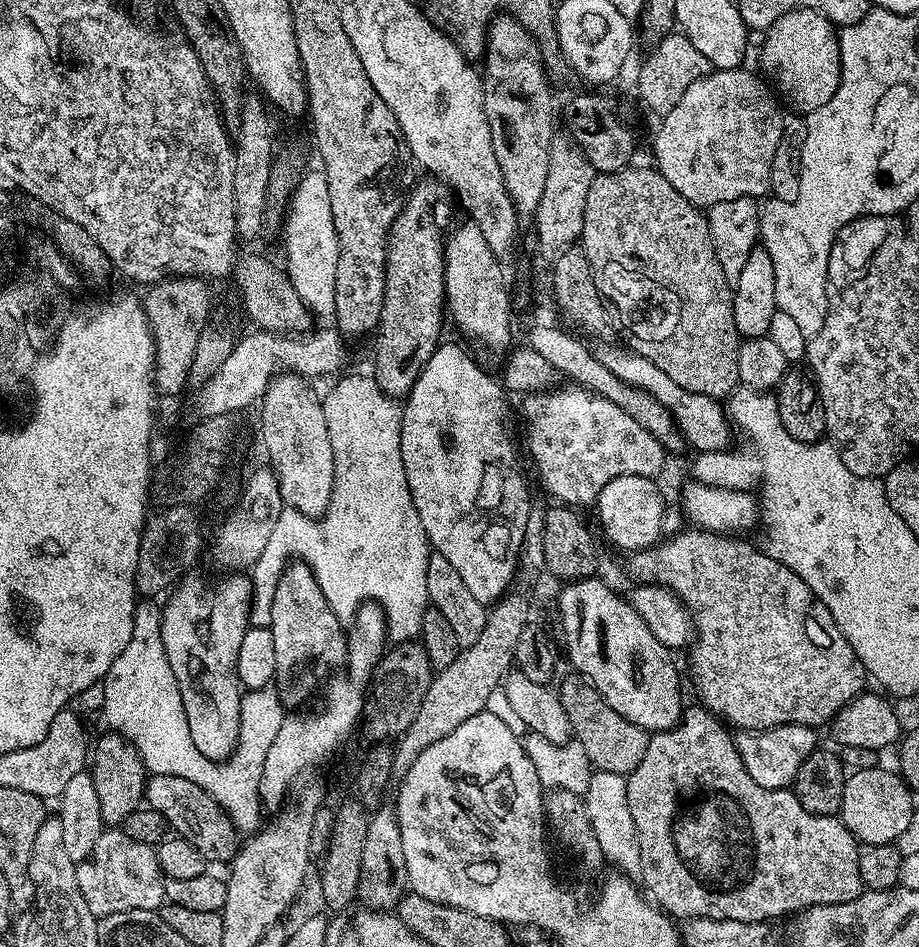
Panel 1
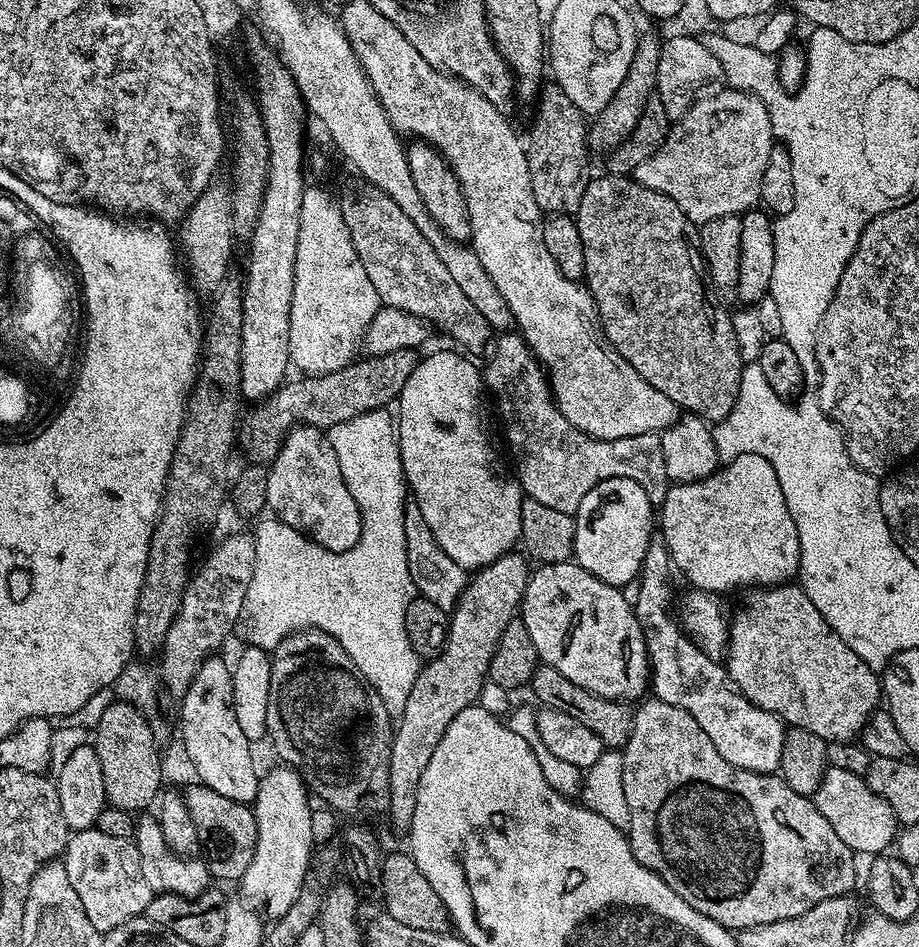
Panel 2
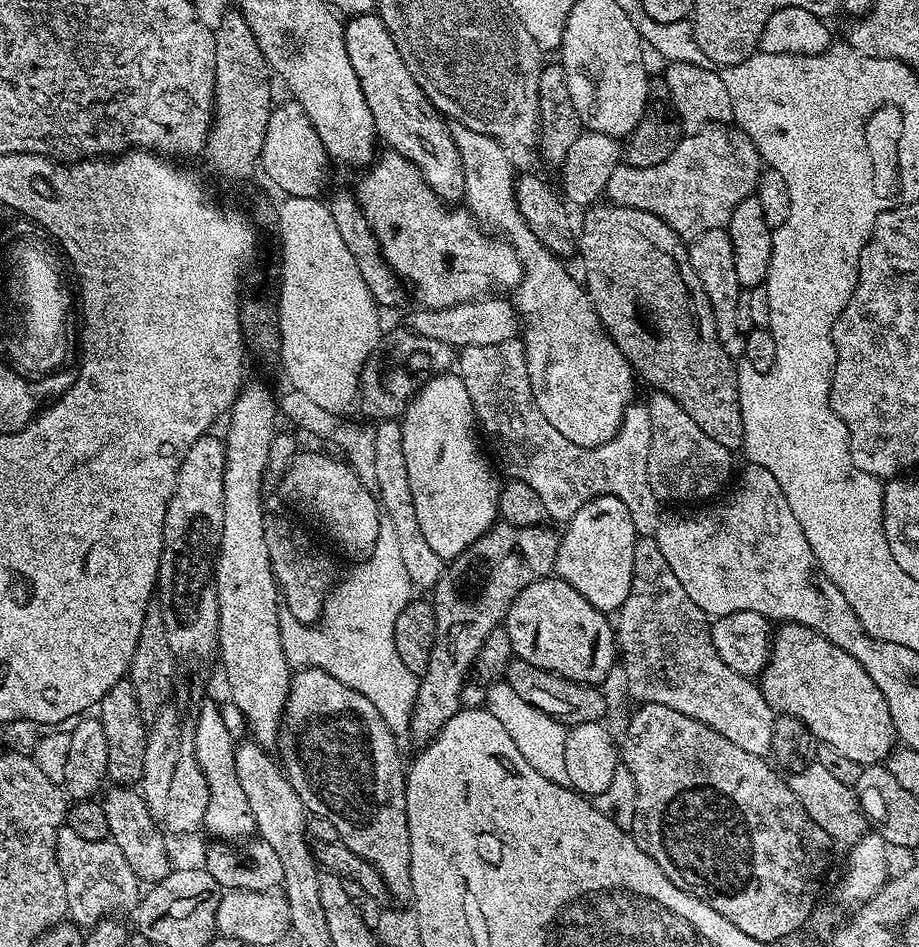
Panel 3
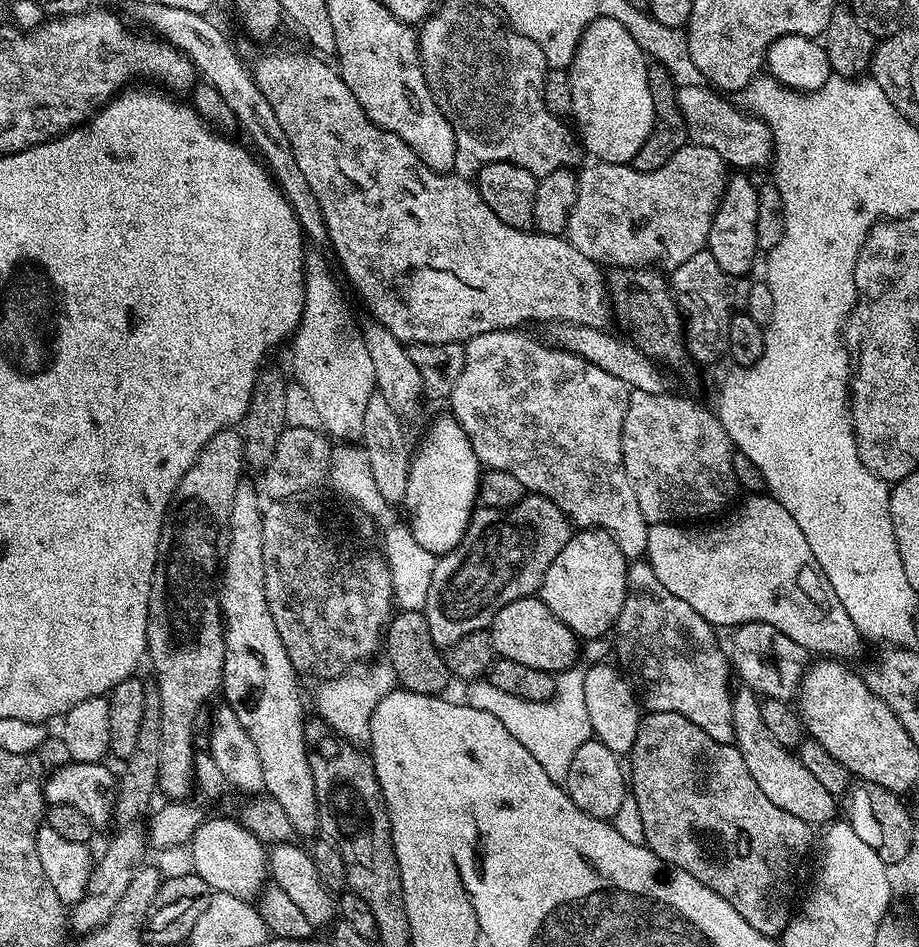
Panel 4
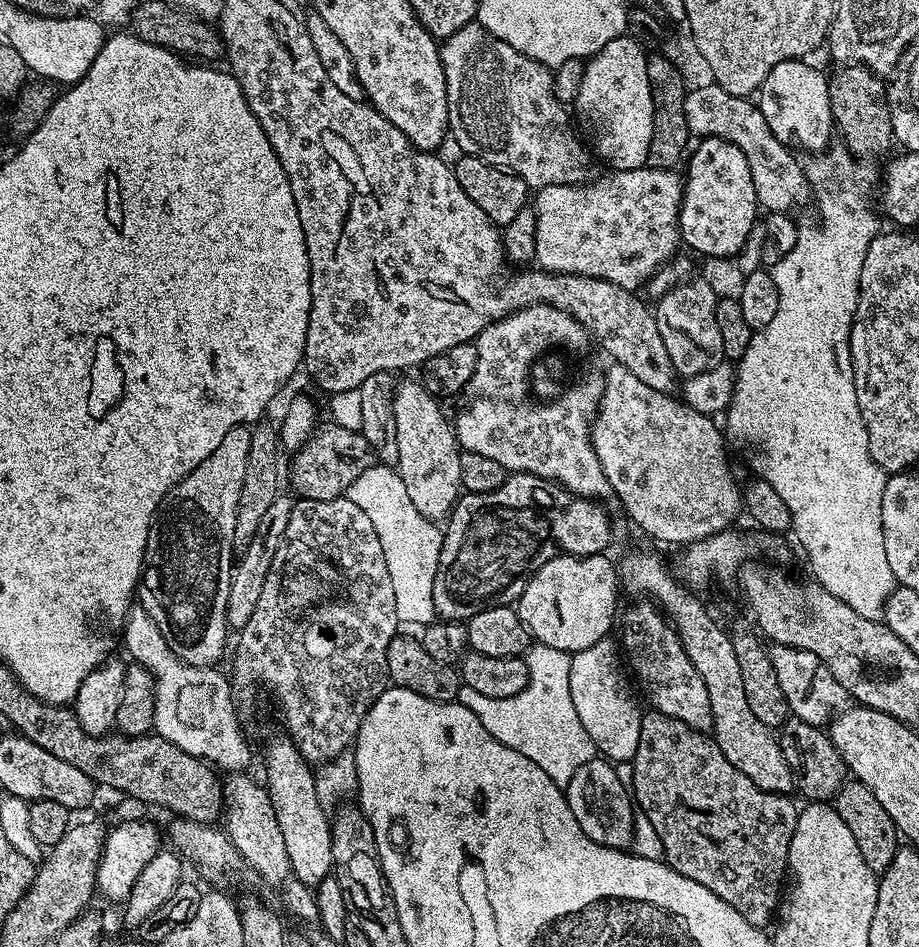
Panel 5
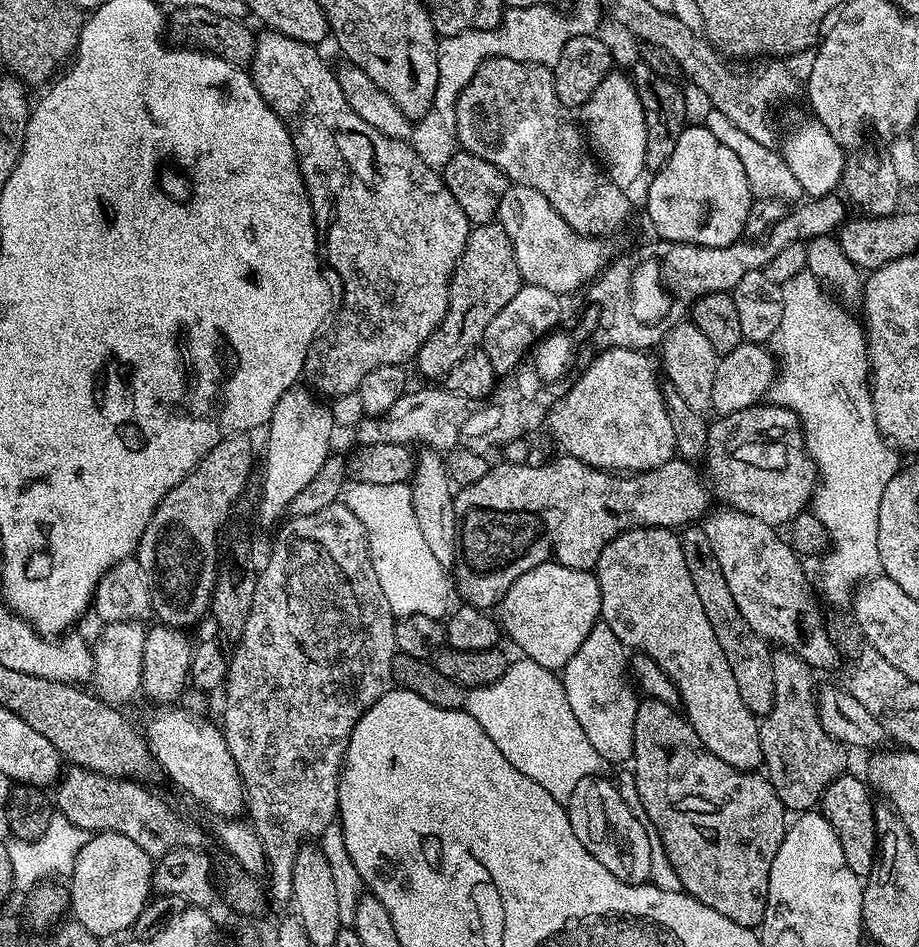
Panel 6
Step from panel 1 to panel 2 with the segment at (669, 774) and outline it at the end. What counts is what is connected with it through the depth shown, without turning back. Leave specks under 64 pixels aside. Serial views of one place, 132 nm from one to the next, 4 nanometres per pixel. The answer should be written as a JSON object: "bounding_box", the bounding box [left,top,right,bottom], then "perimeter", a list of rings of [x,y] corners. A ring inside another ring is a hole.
{"bounding_box":[622,698,857,930],"perimeter":[[[655,698],[645,699],[640,706],[640,709],[635,709],[632,733],[622,749],[622,787],[626,793],[626,806],[630,806],[626,829],[628,845],[634,858],[638,858],[642,866],[658,874],[658,878],[662,878],[662,882],[666,882],[666,886],[670,886],[670,890],[674,890],[674,894],[682,898],[682,902],[690,902],[690,906],[694,906],[698,914],[714,918],[714,922],[726,929],[743,930],[801,916],[806,914],[806,910],[818,906],[818,902],[826,902],[830,898],[848,896],[851,893],[851,888],[856,884],[857,857],[850,850],[850,846],[846,846],[846,842],[842,842],[842,838],[834,834],[834,826],[830,826],[830,822],[822,818],[822,814],[809,797],[799,796],[794,790],[790,790],[790,786],[779,775],[751,772],[738,766],[730,766],[730,762],[726,762],[722,754],[718,754],[714,742],[710,742],[710,734],[706,734],[706,730],[702,730],[702,726],[698,726],[698,722],[694,722],[694,718],[690,718],[686,710]]]}

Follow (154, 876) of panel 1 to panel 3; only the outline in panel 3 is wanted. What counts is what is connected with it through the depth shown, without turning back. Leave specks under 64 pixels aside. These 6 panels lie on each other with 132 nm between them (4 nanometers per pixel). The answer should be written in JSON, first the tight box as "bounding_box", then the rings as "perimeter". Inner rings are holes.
{"bounding_box":[56,826,142,930],"perimeter":[[[67,826],[59,828],[56,832],[56,861],[58,866],[62,870],[62,878],[66,882],[66,902],[68,903],[68,916],[70,917],[71,923],[79,926],[81,929],[87,930],[93,928],[99,920],[109,919],[113,914],[120,914],[116,912],[127,913],[129,910],[135,909],[141,895],[142,895],[142,884],[141,881],[137,880],[134,870],[130,870],[130,862],[126,862],[126,854],[122,854],[122,850],[118,850],[116,843],[110,838],[107,840],[99,840],[98,842],[90,842],[86,838],[81,838],[78,834],[74,834],[74,830],[70,830]]]}

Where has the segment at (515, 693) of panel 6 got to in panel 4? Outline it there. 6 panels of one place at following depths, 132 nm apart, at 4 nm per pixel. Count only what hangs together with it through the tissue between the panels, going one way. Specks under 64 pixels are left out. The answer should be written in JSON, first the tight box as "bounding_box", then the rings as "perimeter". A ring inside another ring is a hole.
{"bounding_box":[466,666,593,782],"perimeter":[[[580,666],[567,668],[565,672],[555,677],[556,691],[549,700],[542,702],[530,702],[522,698],[514,698],[514,694],[506,694],[498,690],[486,678],[467,681],[468,696],[466,703],[474,710],[486,710],[486,714],[494,714],[530,754],[550,774],[550,778],[557,782],[568,779],[570,762],[574,762],[574,753],[578,746],[582,746],[588,740],[593,739],[590,726],[590,714],[586,714],[586,694],[584,693],[585,669]]]}

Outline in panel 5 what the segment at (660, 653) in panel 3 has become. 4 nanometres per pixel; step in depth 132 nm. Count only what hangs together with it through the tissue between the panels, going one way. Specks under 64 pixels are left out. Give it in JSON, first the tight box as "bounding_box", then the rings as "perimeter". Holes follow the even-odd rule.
{"bounding_box":[619,598,712,733],"perimeter":[[[640,598],[633,604],[636,605],[624,616],[624,629],[621,630],[619,639],[634,680],[636,675],[638,688],[640,683],[639,691],[648,695],[648,700],[652,703],[649,705],[655,711],[670,718],[678,718],[678,722],[686,722],[686,726],[699,732],[711,733],[712,711],[710,694],[706,694],[706,682],[702,682],[702,674],[694,670],[694,662],[690,662],[675,628],[651,600]]]}

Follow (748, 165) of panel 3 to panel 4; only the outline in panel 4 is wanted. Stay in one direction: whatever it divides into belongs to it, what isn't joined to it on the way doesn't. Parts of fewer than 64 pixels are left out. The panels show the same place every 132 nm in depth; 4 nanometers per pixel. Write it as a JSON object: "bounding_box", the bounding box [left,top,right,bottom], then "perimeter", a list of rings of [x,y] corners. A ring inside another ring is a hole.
{"bounding_box":[566,142,730,270],"perimeter":[[[689,142],[684,145],[682,150],[678,150],[678,154],[674,154],[674,158],[670,158],[670,162],[666,162],[666,166],[662,166],[658,170],[650,170],[649,172],[639,172],[639,170],[627,164],[592,162],[589,165],[589,168],[581,167],[579,169],[576,178],[576,201],[568,215],[566,238],[576,247],[578,254],[586,254],[586,258],[590,258],[595,264],[615,266],[617,269],[655,266],[660,270],[671,270],[682,266],[682,262],[686,262],[686,258],[694,258],[694,254],[705,251],[708,235],[710,234],[710,226],[714,222],[714,214],[718,210],[720,201],[724,199],[724,187],[728,185],[730,175],[729,165],[724,163],[724,159],[721,156],[714,154],[714,150]]]}

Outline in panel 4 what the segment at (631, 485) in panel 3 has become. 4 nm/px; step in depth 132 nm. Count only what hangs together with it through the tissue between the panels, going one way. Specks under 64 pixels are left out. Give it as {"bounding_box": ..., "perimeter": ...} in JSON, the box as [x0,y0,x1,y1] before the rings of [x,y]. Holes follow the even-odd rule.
{"bounding_box":[450,330,649,561],"perimeter":[[[509,330],[507,332],[487,332],[478,334],[470,338],[464,344],[466,350],[466,367],[462,370],[458,383],[454,386],[450,397],[450,414],[462,426],[472,443],[472,449],[476,457],[480,459],[481,465],[485,469],[497,468],[506,470],[506,474],[514,474],[518,482],[529,493],[545,496],[562,514],[566,514],[577,529],[601,528],[604,532],[609,532],[618,542],[622,554],[628,561],[639,560],[646,553],[646,538],[648,537],[649,522],[642,514],[638,506],[638,498],[634,498],[634,486],[630,486],[630,478],[626,478],[626,470],[622,462],[622,422],[626,418],[628,409],[628,397],[630,389],[627,384],[620,379],[614,378],[614,374],[606,374],[602,366],[590,362],[573,352],[567,352],[565,348],[553,346],[551,343],[543,344],[540,340],[535,340],[532,336],[527,336],[524,330]]]}

